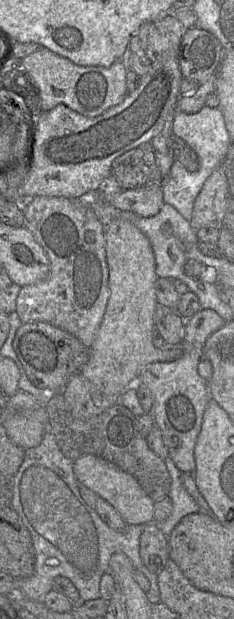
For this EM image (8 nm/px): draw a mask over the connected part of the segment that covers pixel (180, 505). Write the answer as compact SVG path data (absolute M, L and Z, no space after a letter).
M165 458L163 461L171 478L169 498L172 502L172 512L166 520L157 523L157 526L165 536L169 536L173 528L184 516L196 513L200 509L184 487L181 480L181 471L170 458Z

